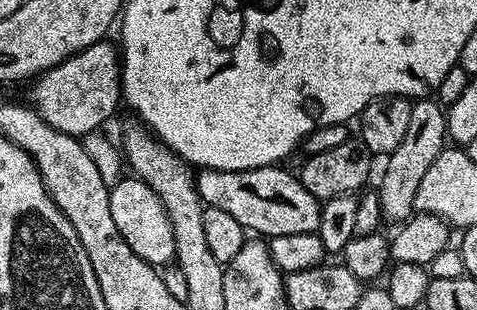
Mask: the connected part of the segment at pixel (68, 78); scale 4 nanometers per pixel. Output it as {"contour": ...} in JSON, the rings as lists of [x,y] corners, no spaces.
{"contour":[[[106,43],[88,46],[78,55],[70,56],[56,67],[41,73],[33,81],[35,84],[29,103],[48,126],[69,136],[86,138],[89,132],[99,130],[114,116],[114,107],[120,96],[120,60],[115,45],[113,48]]]}

